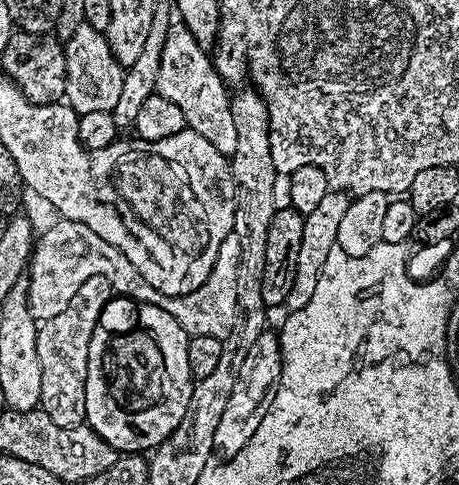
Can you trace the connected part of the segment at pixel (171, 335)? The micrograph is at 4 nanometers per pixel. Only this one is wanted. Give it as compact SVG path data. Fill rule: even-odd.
M114 296L103 308L95 324L89 349L89 375L87 391L105 389L123 409L125 418L109 418L99 432L119 452L149 452L161 445L179 428L183 416L193 399L195 379L189 363L189 339L185 329L163 308L155 304L138 302L128 296Z

